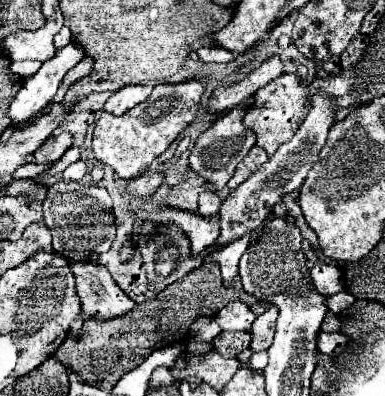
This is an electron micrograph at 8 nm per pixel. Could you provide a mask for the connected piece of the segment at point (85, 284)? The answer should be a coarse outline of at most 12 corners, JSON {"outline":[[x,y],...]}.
{"outline":[[71,263],[85,315],[119,317],[135,303],[105,267]]}

